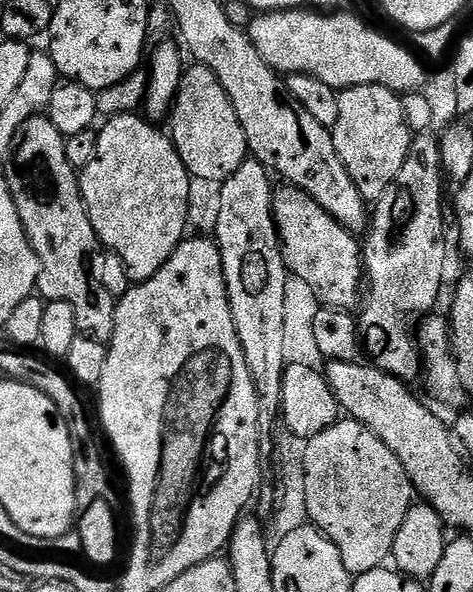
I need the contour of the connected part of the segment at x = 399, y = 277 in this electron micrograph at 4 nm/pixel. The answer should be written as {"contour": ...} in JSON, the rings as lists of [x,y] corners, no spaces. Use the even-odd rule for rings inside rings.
{"contour":[[[427,132],[419,134],[413,139],[408,148],[408,156],[404,160],[404,168],[400,168],[400,176],[396,176],[394,185],[387,188],[384,196],[377,199],[375,208],[372,210],[372,217],[368,222],[368,229],[364,235],[364,245],[362,246],[362,264],[364,267],[364,301],[361,303],[360,311],[356,321],[358,323],[358,337],[361,345],[364,347],[364,354],[367,354],[369,361],[377,366],[385,374],[391,374],[393,378],[411,380],[410,378],[419,377],[422,374],[422,351],[418,349],[418,340],[416,337],[416,320],[429,315],[430,310],[438,302],[438,297],[442,294],[442,277],[446,274],[446,242],[442,239],[442,182],[444,183],[444,173],[441,162],[441,144],[433,133]]]}

